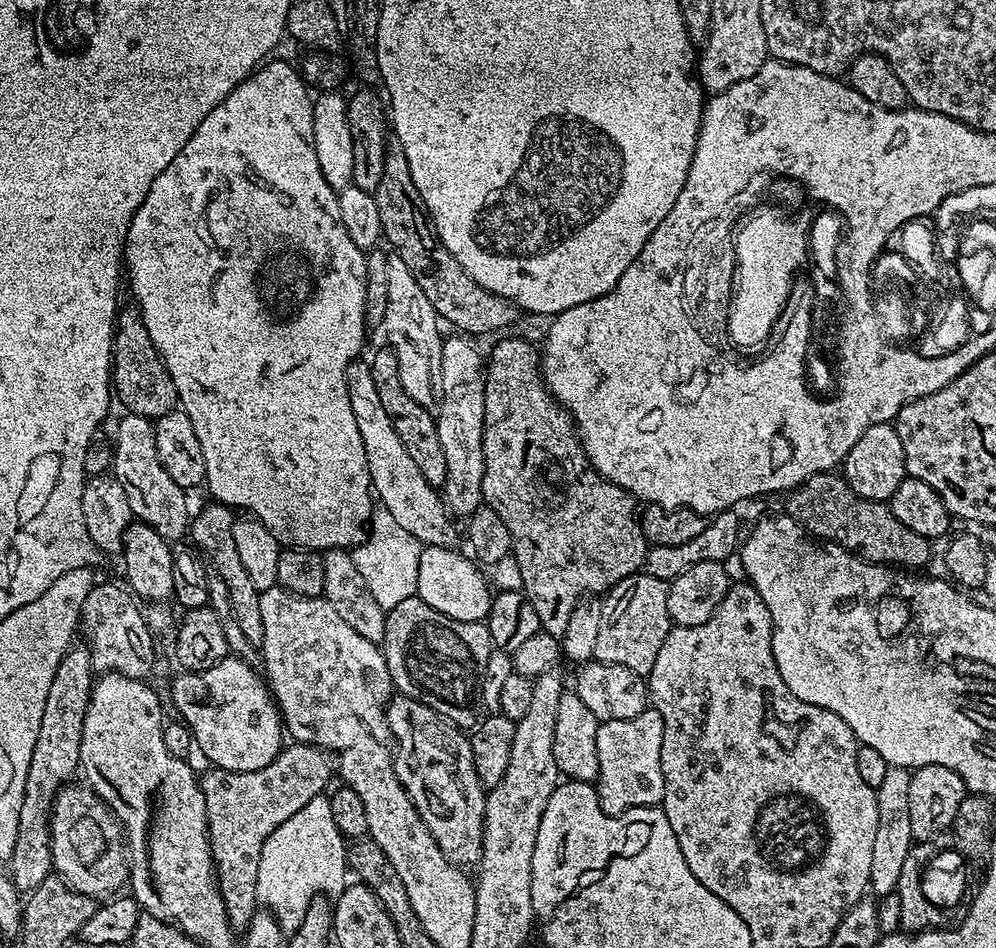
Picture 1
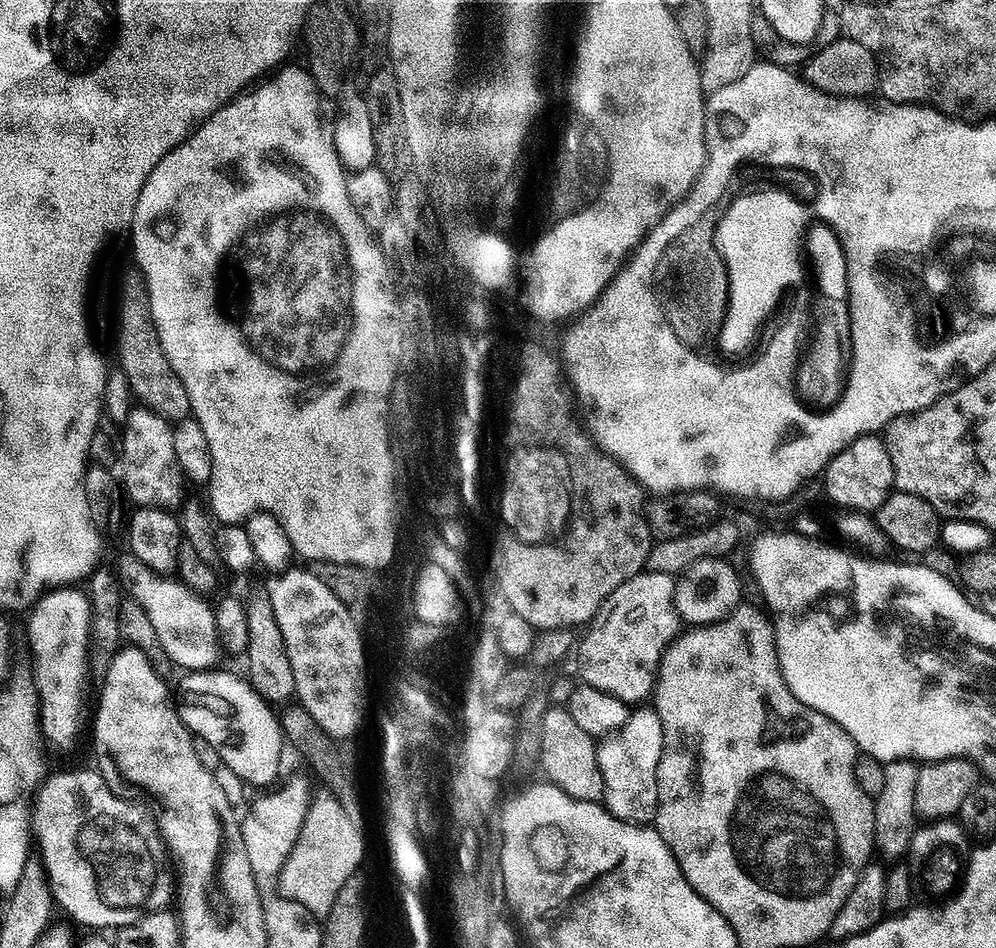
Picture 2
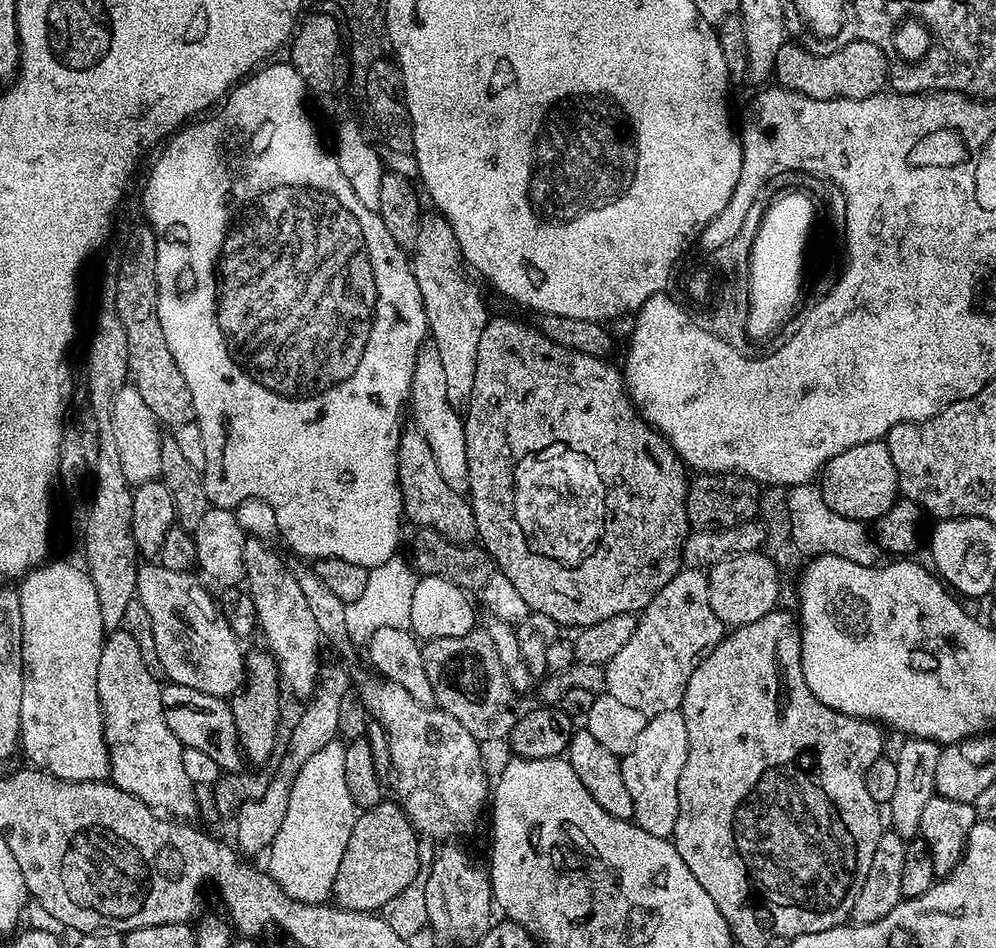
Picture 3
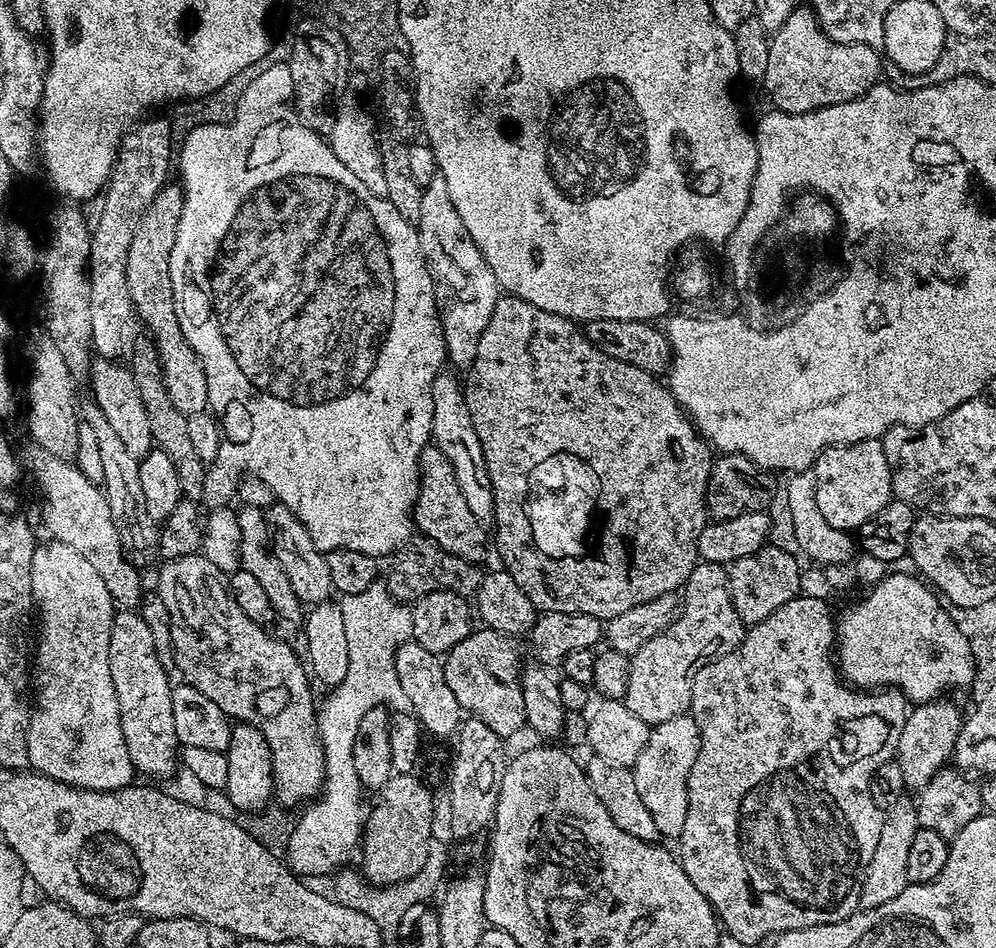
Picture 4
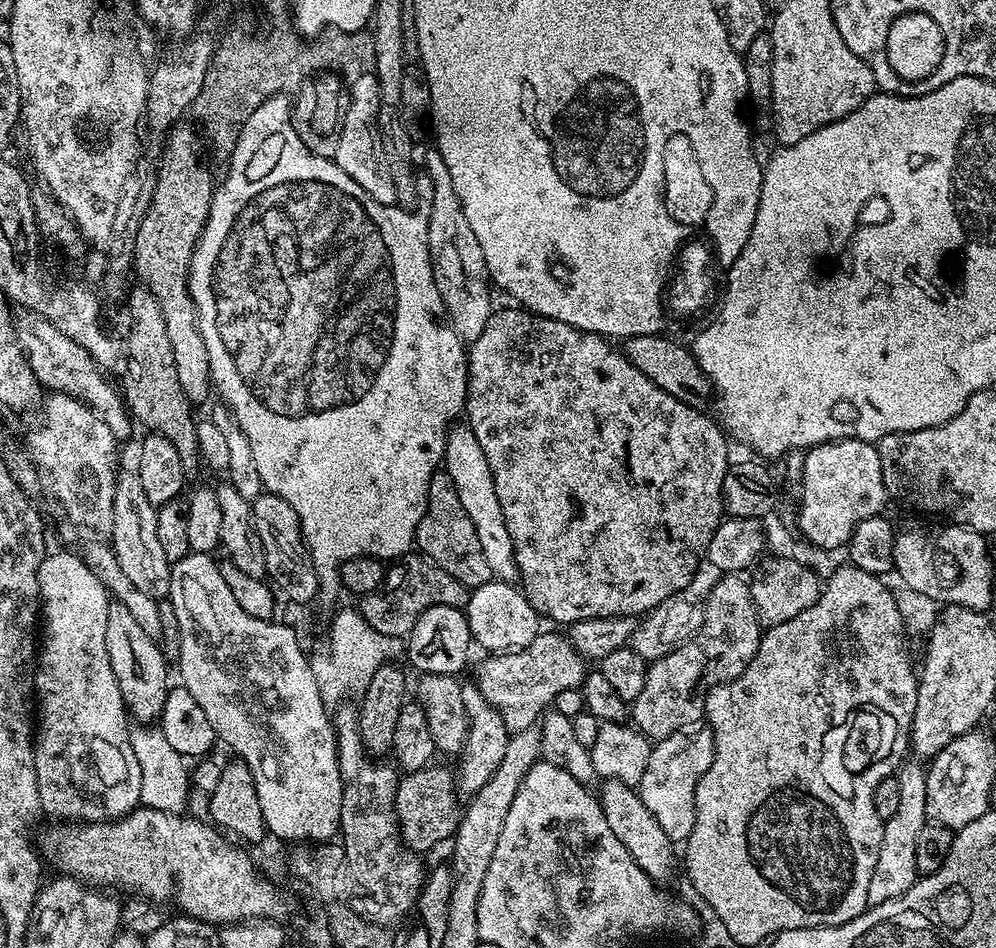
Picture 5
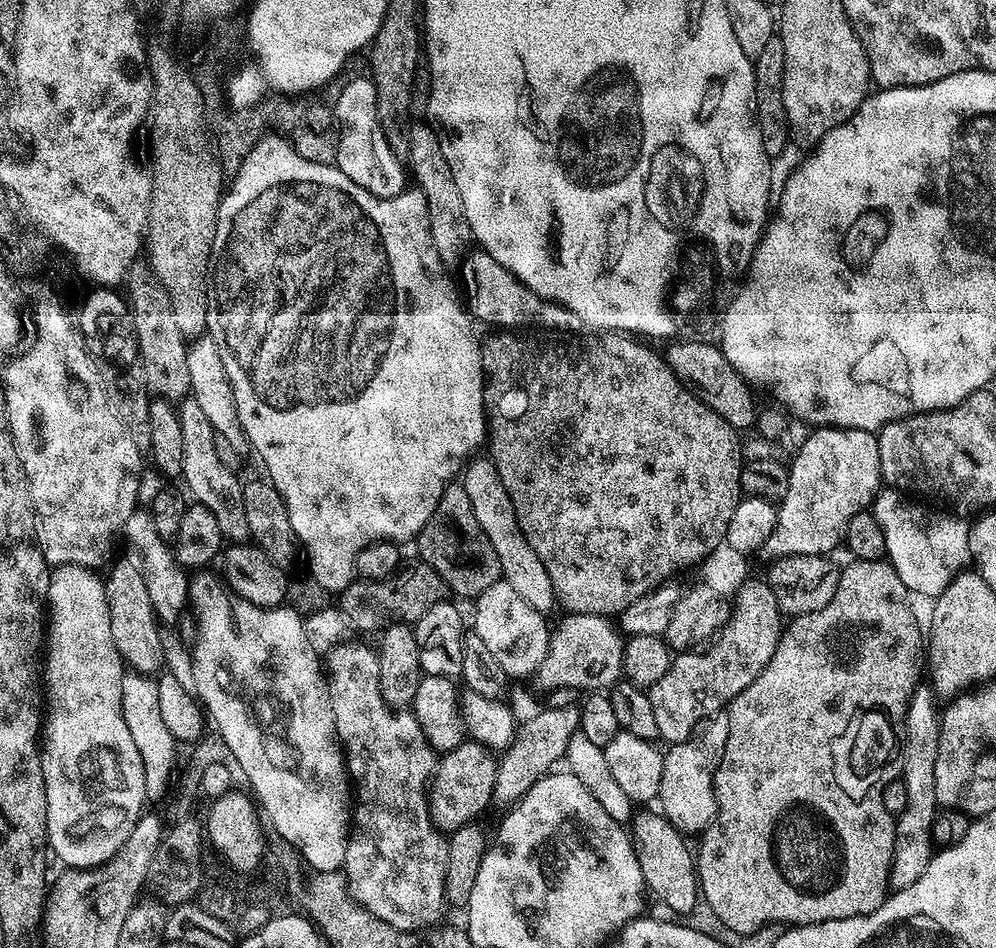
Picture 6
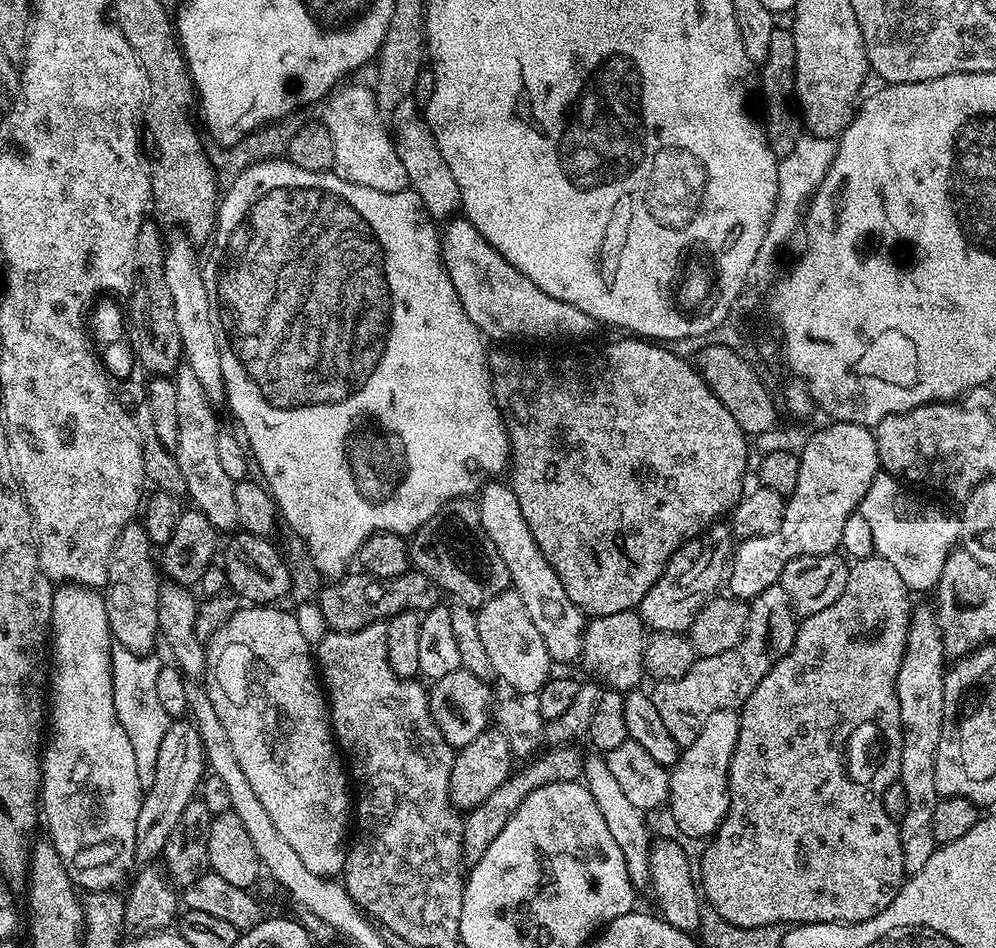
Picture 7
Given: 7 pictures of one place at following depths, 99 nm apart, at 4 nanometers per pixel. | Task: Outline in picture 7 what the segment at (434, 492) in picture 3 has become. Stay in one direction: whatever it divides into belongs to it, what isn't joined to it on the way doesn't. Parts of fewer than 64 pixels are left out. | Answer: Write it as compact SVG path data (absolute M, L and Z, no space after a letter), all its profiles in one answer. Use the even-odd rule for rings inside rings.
M461 498L446 502L418 531L410 536L410 560L415 571L424 572L438 589L449 592L453 601L478 610L490 598L509 591L512 579L506 562L494 542L482 530L480 505L475 499Z

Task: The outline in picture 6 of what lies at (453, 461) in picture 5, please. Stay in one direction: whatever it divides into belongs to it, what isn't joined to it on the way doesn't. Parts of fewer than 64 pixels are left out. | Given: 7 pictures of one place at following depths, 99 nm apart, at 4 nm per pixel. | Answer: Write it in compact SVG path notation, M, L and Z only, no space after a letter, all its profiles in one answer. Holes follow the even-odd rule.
M487 455L479 456L465 463L462 483L470 498L470 506L474 506L474 518L478 518L478 526L482 526L482 534L490 538L490 546L494 546L494 554L498 554L500 575L507 584L514 586L516 593L530 602L530 606L534 606L534 610L551 613L551 608L556 604L556 595L552 590L550 576L546 574L538 554L534 554L518 526L514 502L510 502L510 494L506 494L506 486L502 486L502 478L498 478L494 462Z

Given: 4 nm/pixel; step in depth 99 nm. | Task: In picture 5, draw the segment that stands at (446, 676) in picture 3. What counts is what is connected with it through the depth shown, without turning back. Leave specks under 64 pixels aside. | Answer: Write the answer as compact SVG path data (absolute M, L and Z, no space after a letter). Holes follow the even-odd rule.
M541 631L540 635L519 652L492 654L480 664L475 683L486 699L499 709L509 733L533 727L545 710L551 709L562 690L579 689L586 675L586 660L567 635Z

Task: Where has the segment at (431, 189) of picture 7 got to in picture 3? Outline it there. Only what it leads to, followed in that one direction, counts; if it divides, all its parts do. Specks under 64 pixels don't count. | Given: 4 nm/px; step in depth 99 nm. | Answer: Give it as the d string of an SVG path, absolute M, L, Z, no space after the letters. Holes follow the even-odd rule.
M439 212L421 215L417 244L411 253L412 272L416 275L418 290L428 319L430 343L438 346L438 355L446 370L446 398L457 406L467 405L470 390L474 390L474 366L478 358L478 338L488 324L490 313L484 306L480 288L459 268L460 247L450 222Z

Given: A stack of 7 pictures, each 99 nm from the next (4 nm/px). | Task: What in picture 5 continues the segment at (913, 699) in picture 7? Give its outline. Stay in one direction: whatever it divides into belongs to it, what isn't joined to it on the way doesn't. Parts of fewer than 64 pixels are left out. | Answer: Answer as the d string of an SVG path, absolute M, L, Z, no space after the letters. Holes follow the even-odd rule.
M901 763L898 769L898 782L901 800L898 811L884 821L882 830L882 846L878 846L878 862L874 862L874 875L870 878L868 891L869 905L875 906L882 902L890 902L906 890L915 886L918 873L915 868L915 851L918 834L928 820L926 814L926 768L925 765Z

